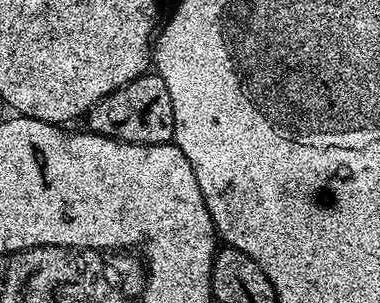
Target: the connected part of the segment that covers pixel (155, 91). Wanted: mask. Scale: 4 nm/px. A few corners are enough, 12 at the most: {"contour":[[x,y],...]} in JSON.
{"contour":[[158,74],[113,90],[86,127],[121,142],[175,139],[173,98]]}

